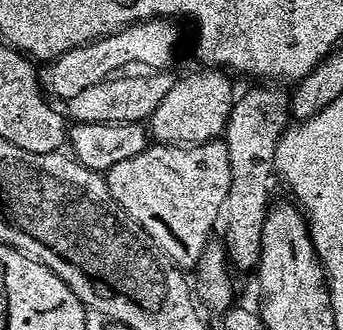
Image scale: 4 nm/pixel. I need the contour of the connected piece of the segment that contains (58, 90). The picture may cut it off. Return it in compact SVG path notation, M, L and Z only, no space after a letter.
M152 18L128 25L112 36L94 40L82 47L72 48L45 68L47 71L44 71L42 79L43 88L53 98L58 97L61 101L67 101L79 92L86 91L87 88L125 70L122 68L134 63L144 65L143 68L152 71L167 70L174 59L174 51L178 43L178 29L175 25L177 24L173 20L167 18Z

